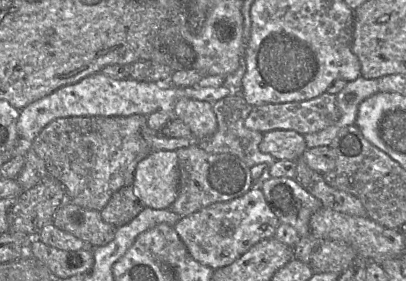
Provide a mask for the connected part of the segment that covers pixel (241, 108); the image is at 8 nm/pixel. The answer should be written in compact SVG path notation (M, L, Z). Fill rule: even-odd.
M239 92L232 94L212 103L212 109L217 119L216 132L204 139L195 140L198 145L208 153L224 153L231 154L243 161L249 168L256 164L266 164L267 167L277 160L269 154L260 151L259 144L263 138L263 133L250 130L245 127L244 122L252 110L250 104L244 99Z

